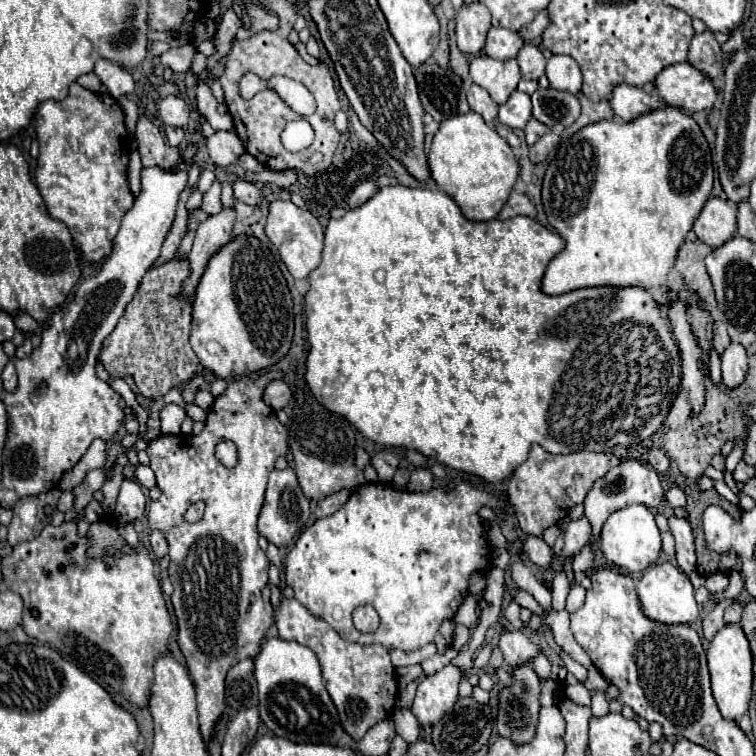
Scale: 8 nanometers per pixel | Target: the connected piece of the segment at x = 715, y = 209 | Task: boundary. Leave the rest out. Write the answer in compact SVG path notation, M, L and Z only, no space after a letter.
M711 197L701 215L693 223L693 231L699 241L707 243L709 247L719 247L729 241L737 231L735 207L719 197Z

